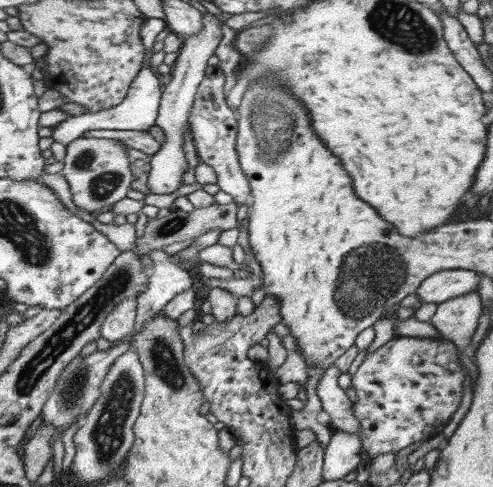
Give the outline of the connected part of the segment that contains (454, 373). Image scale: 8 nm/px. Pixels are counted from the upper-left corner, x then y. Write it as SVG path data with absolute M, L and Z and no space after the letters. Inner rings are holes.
M392 337L384 346L368 354L356 374L352 376L352 388L356 392L354 415L360 423L359 437L365 462L370 462L380 454L398 452L414 442L437 433L436 428L446 426L461 404L463 382L466 378L457 357L457 348L448 339L434 337Z

